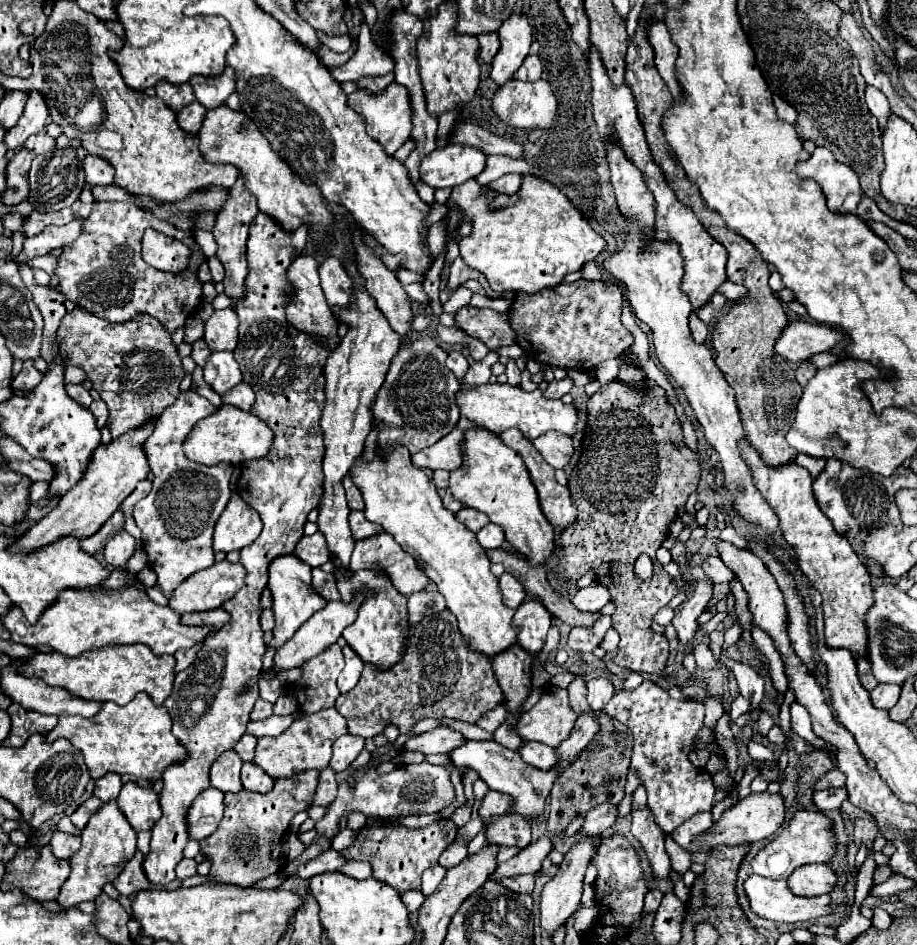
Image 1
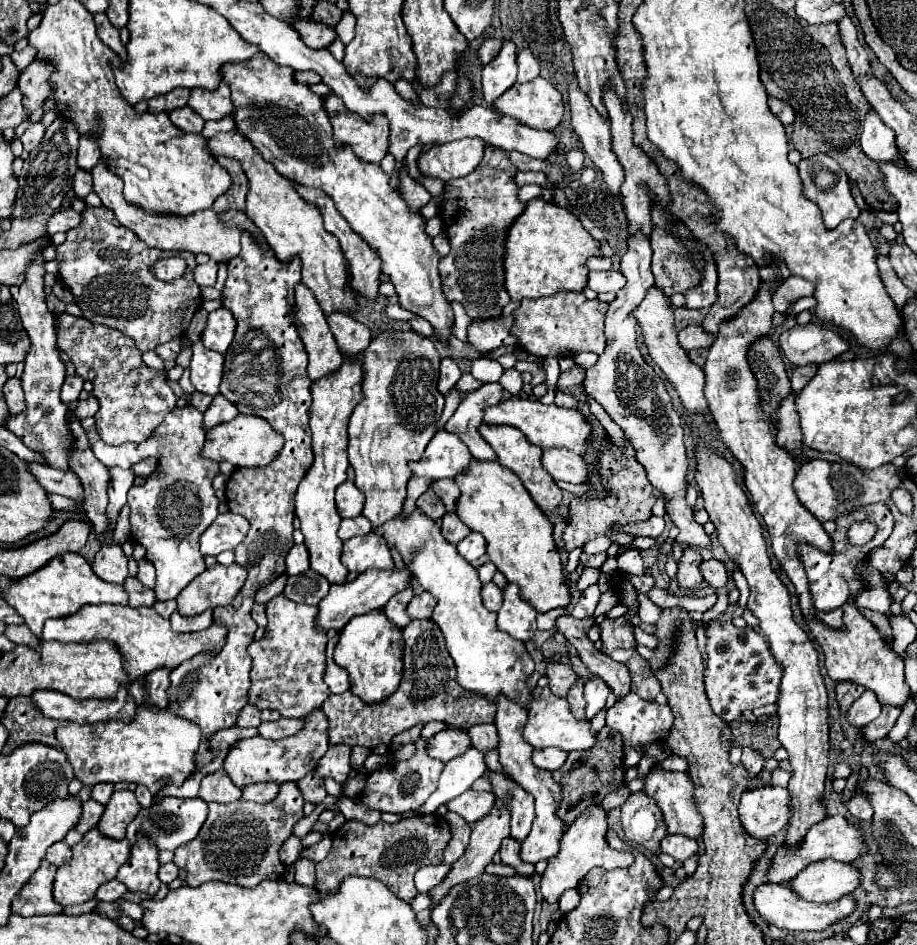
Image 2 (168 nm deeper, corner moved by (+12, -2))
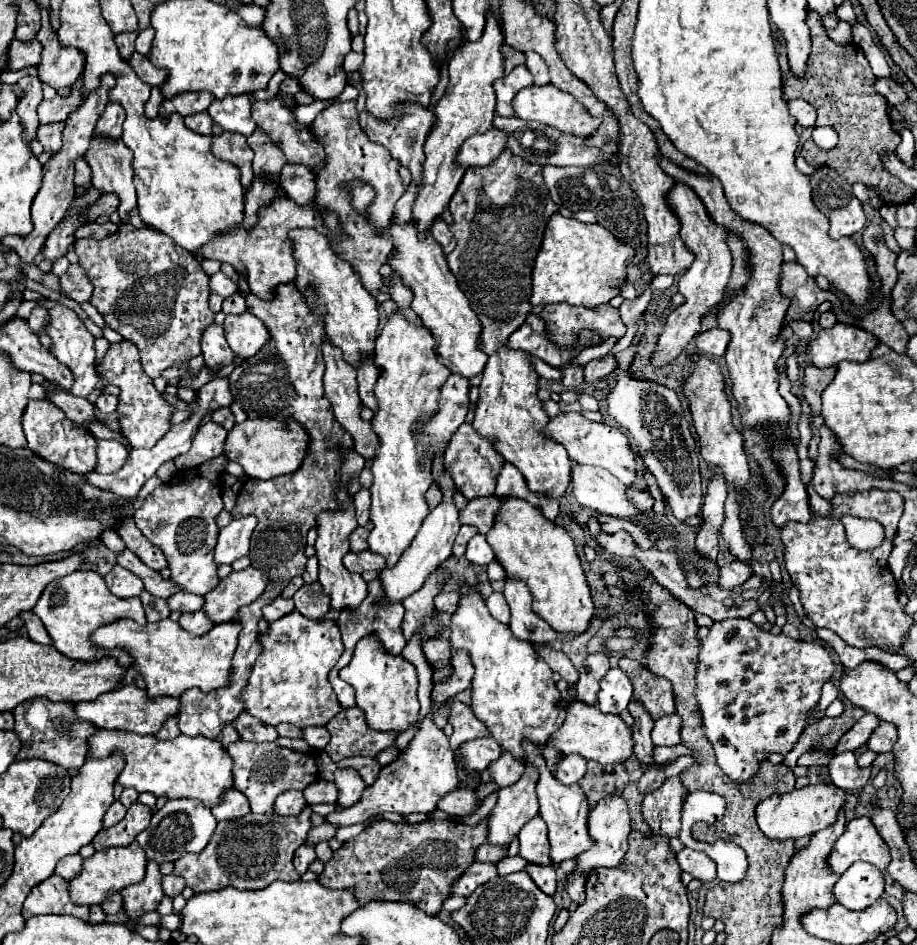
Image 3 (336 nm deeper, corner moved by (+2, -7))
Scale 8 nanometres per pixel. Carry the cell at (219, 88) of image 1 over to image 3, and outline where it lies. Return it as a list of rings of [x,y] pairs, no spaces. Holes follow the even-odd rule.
[[[248,94],[226,96],[224,100],[214,100],[212,106],[208,108],[208,114],[224,130],[250,136],[256,128],[250,108],[252,108],[252,98]]]

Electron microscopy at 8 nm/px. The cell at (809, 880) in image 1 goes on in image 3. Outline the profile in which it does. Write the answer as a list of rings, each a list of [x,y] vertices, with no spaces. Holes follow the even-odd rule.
[[[856,862],[840,876],[834,894],[838,904],[850,910],[868,908],[884,894],[884,874],[872,864]]]

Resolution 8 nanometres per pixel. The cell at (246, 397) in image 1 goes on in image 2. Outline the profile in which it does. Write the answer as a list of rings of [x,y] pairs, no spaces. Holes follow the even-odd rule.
[[[222,393],[214,397],[214,401],[210,403],[210,407],[204,413],[204,429],[210,429],[218,423],[230,421],[238,415],[238,407],[234,407],[234,403],[230,403]]]

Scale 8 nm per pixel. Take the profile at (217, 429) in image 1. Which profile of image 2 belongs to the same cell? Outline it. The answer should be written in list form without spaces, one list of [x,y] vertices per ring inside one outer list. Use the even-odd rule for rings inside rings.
[[[238,415],[232,421],[220,423],[218,427],[212,427],[206,431],[206,441],[202,447],[202,457],[212,459],[212,461],[228,461],[234,467],[264,467],[270,463],[278,451],[282,449],[284,439],[260,417],[254,415]]]

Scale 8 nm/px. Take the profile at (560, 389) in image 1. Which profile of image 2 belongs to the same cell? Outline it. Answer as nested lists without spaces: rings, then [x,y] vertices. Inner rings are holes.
[[[576,365],[574,369],[566,371],[566,373],[560,373],[558,377],[558,383],[556,383],[556,389],[564,391],[568,387],[574,387],[574,385],[580,385],[584,381],[584,369],[580,365]]]

